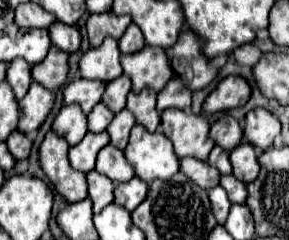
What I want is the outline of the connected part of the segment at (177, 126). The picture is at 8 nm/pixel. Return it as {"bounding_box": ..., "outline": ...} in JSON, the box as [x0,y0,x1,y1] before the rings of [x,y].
{"bounding_box":[161,110,215,160],"outline":[[[165,110],[161,112],[161,128],[163,134],[173,142],[175,154],[179,158],[193,156],[199,160],[207,160],[211,148],[215,146],[209,136],[209,122],[193,112],[185,110]]]}

